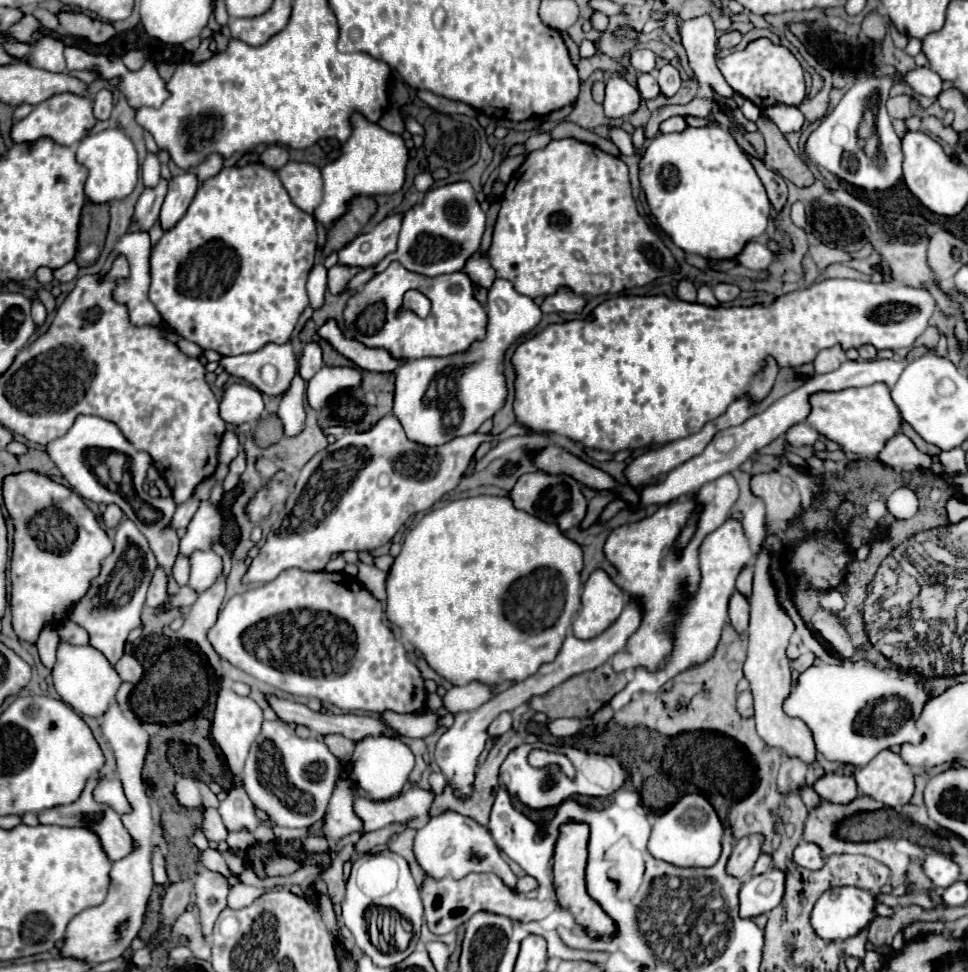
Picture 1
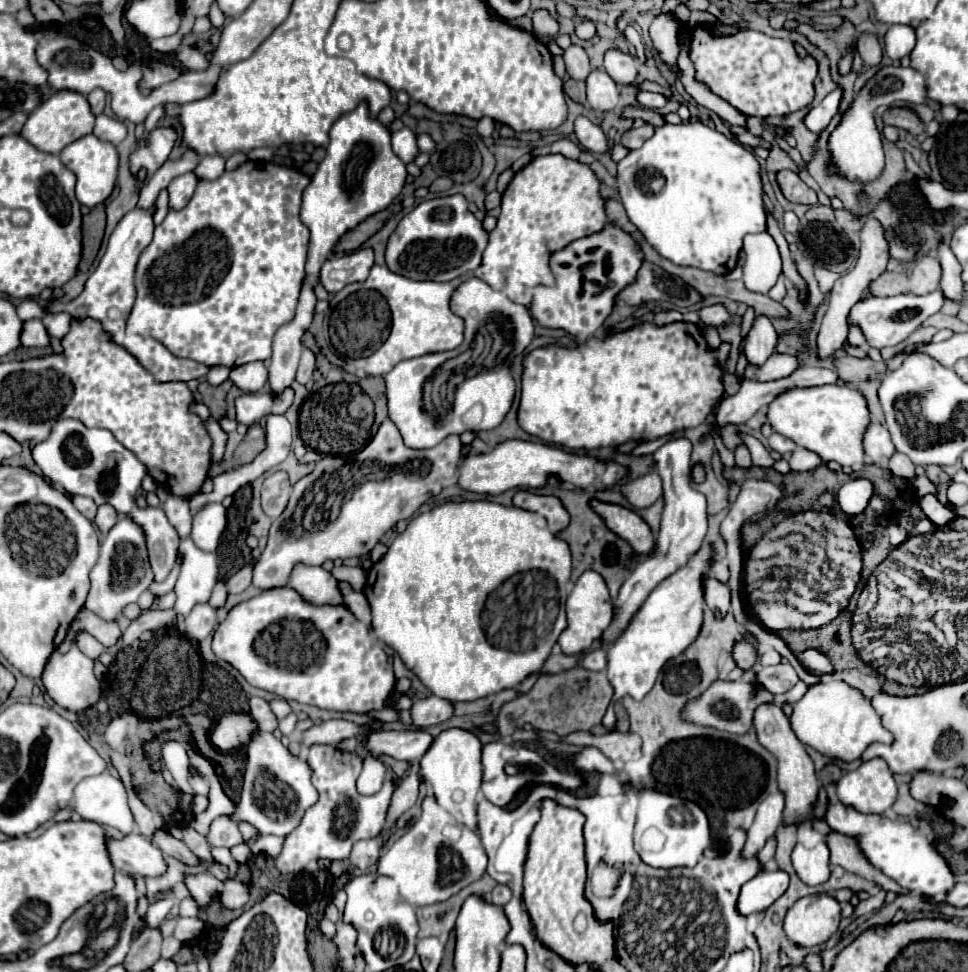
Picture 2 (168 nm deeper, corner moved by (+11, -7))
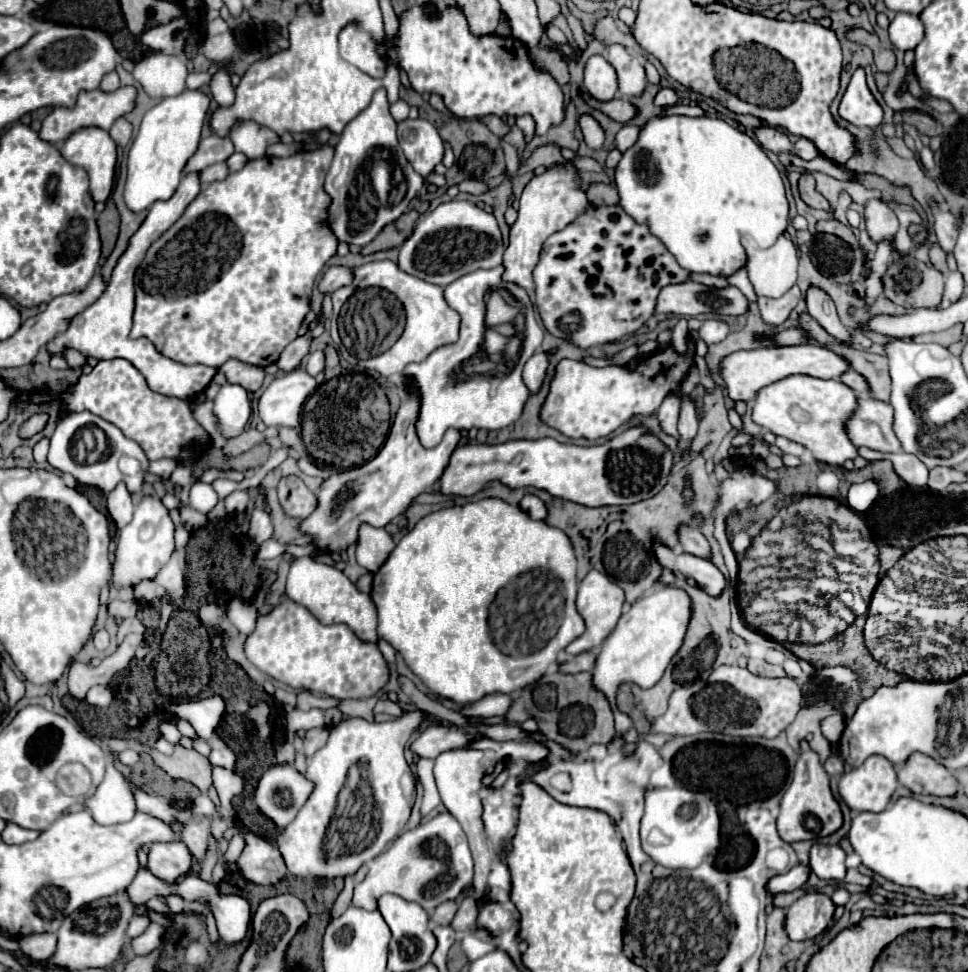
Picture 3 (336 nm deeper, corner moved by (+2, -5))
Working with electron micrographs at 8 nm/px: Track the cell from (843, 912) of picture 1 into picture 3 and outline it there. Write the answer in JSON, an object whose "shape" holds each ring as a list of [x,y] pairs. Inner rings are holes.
{"shape":[[[804,894],[786,912],[784,930],[790,940],[814,940],[832,922],[834,902],[826,894]]]}

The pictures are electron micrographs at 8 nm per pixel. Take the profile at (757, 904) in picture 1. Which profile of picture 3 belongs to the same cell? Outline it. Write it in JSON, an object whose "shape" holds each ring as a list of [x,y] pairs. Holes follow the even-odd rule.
{"shape":[[[796,864],[792,870],[788,870],[786,874],[774,876],[768,882],[768,892],[770,894],[778,894],[778,892],[794,892],[798,888],[802,888],[810,876],[810,866],[804,864]]]}

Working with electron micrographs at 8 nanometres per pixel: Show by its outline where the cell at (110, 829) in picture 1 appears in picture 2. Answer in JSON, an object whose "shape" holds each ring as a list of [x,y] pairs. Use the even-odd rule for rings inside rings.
{"shape":[[[135,832],[123,836],[121,840],[107,836],[107,852],[117,870],[141,876],[159,876],[165,872],[165,860],[157,846],[153,846],[145,836]]]}

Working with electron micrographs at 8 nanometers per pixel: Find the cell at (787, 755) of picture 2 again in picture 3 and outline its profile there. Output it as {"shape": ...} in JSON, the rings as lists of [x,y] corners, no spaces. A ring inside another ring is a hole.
{"shape":[[[802,742],[802,754],[796,762],[794,770],[794,782],[786,790],[782,802],[780,802],[780,816],[778,816],[778,832],[784,842],[798,842],[798,840],[820,840],[836,830],[842,828],[844,816],[830,792],[828,774],[822,768],[818,756],[810,750],[808,742]]]}

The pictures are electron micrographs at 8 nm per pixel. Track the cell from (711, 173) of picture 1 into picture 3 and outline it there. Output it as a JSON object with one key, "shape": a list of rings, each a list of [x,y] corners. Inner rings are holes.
{"shape":[[[676,114],[650,118],[640,128],[638,142],[622,154],[614,182],[622,210],[636,222],[648,224],[650,232],[664,242],[678,264],[690,272],[728,278],[746,264],[742,236],[750,234],[754,240],[760,240],[760,246],[772,246],[788,226],[788,200],[778,168],[756,140],[720,118],[690,118]],[[640,152],[646,154],[642,154],[642,162],[636,162]],[[702,232],[708,234],[704,240]]]}

